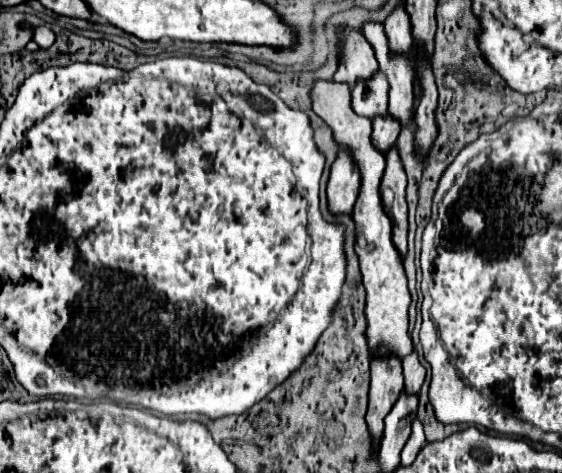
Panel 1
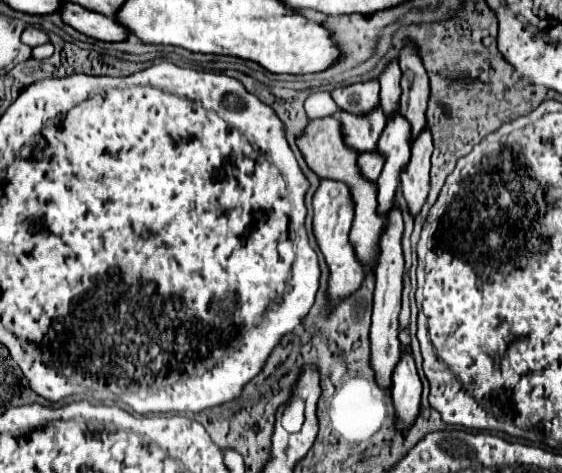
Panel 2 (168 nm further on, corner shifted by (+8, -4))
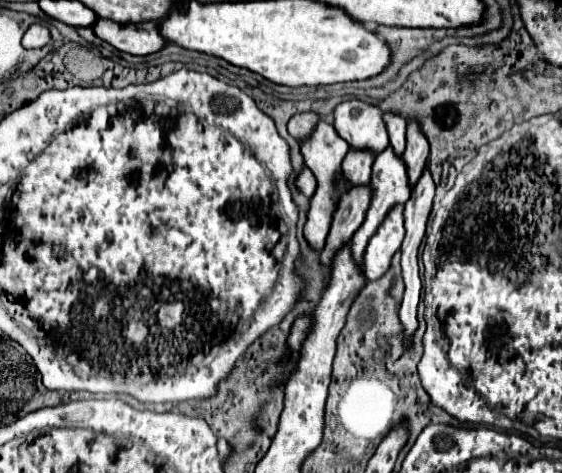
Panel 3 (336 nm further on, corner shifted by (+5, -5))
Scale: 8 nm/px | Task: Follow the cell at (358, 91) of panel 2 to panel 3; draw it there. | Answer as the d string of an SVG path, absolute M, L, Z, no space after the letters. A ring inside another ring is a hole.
M359 99L343 101L335 107L335 129L355 149L371 149L381 153L387 141L387 129L383 113L377 105L369 105Z

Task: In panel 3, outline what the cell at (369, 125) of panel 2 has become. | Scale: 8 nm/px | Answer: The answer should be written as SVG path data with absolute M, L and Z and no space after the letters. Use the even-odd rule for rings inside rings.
M349 149L343 159L343 175L349 185L363 185L371 177L371 165L375 161L375 153L369 149Z

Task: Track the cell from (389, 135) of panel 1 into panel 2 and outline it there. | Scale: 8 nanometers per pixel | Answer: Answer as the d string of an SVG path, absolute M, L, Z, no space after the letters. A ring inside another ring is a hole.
M364 152L362 156L358 156L358 168L360 168L360 174L370 180L370 182L376 182L380 172L382 172L382 156L378 152Z

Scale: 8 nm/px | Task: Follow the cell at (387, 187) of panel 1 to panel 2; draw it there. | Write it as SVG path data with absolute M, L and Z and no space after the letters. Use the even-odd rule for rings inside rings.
M398 206L386 216L388 226L380 238L380 256L376 264L376 292L374 292L374 312L372 312L372 368L376 372L376 380L382 388L392 386L392 372L396 360L400 358L400 342L398 342L398 312L400 312L400 292L402 292L402 272L404 272L404 258L402 258L402 214Z

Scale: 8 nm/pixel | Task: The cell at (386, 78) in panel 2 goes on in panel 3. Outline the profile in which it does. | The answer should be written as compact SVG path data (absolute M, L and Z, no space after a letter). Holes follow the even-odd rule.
M387 111L383 115L383 119L385 119L385 125L387 125L389 143L395 149L395 153L401 155L403 149L405 149L405 125L407 125L405 119L399 113L395 113L395 111Z

